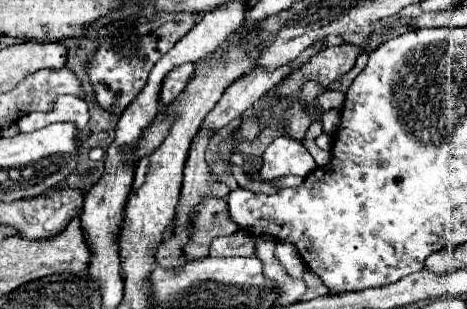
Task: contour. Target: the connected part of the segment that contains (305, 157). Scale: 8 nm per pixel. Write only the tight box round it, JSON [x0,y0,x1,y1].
[259,138,315,182]

